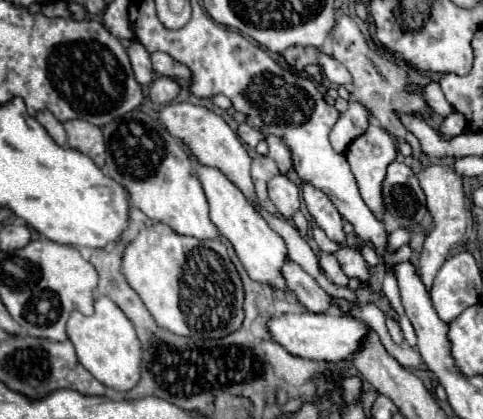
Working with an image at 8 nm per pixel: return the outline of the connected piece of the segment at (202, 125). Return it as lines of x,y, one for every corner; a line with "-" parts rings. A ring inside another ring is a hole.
172,102
172,104
162,106
160,122
170,134
174,134
176,138
180,138
188,144
190,152
198,158
200,164
220,168
242,190
242,194
246,196
246,200
252,206
258,204
258,198
254,194
254,184
250,178
252,160
250,160
244,144
240,142
238,134
232,132
232,128
224,122
222,116
218,116
214,110
204,108
204,106
196,106
196,104
188,104
188,102
178,102
178,104

